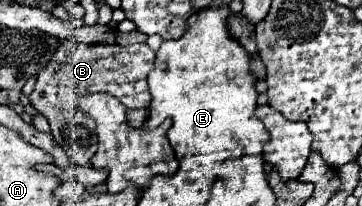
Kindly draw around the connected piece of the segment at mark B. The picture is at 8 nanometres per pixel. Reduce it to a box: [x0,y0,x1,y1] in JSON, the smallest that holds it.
[30,40,156,166]

